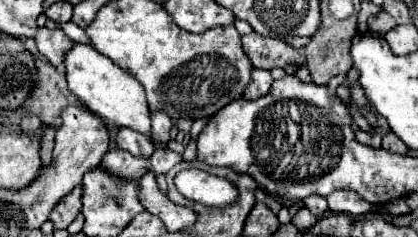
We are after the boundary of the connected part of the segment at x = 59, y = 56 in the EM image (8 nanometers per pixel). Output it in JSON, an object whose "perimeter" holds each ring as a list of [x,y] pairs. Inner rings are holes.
{"perimeter":[[[59,27],[55,29],[39,29],[35,35],[35,43],[39,53],[51,63],[51,65],[61,65],[65,61],[65,55],[71,51],[71,47],[75,45]]]}

